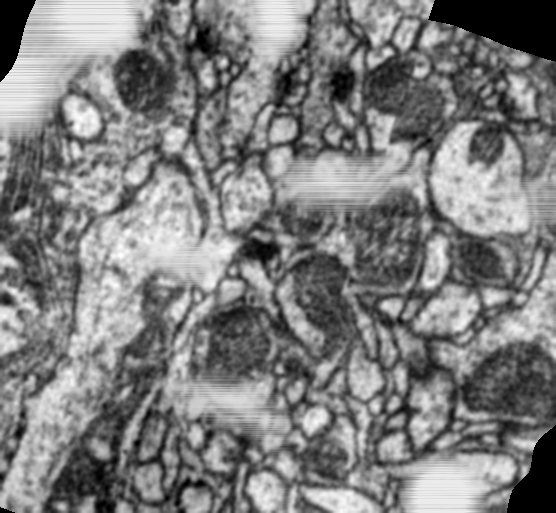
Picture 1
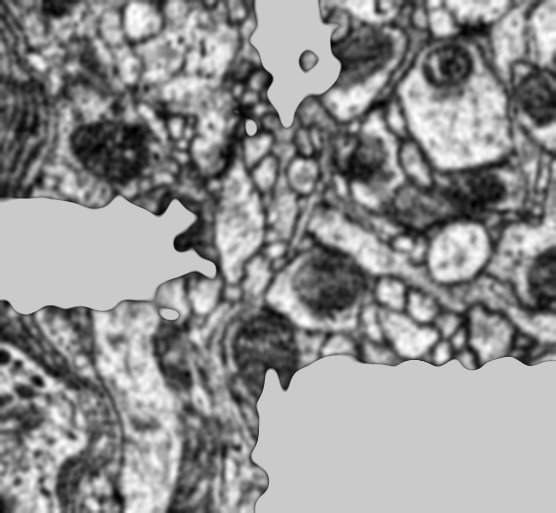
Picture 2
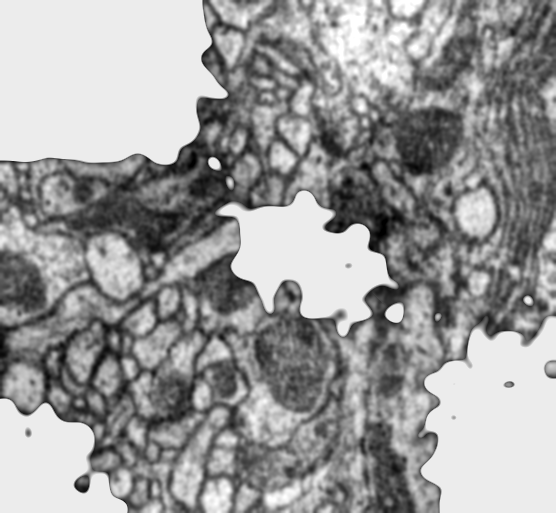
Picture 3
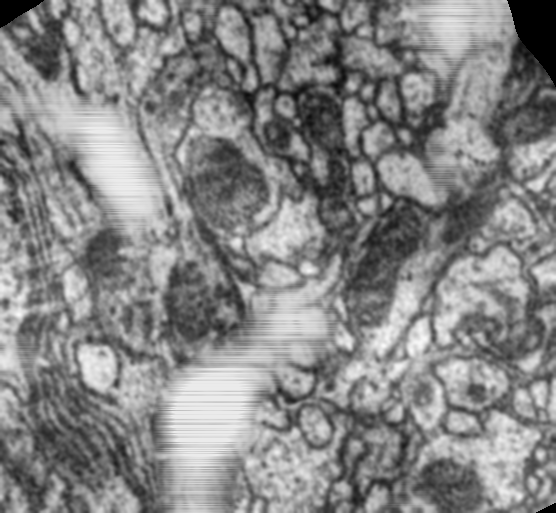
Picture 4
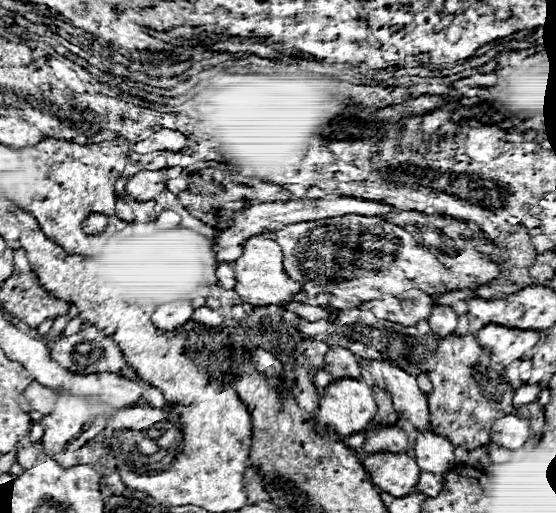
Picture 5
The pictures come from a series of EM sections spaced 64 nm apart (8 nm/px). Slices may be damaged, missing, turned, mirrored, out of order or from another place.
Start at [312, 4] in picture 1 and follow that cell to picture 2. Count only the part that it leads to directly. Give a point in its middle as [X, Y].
[237, 9]

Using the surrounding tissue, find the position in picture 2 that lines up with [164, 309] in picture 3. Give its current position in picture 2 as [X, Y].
[402, 300]

